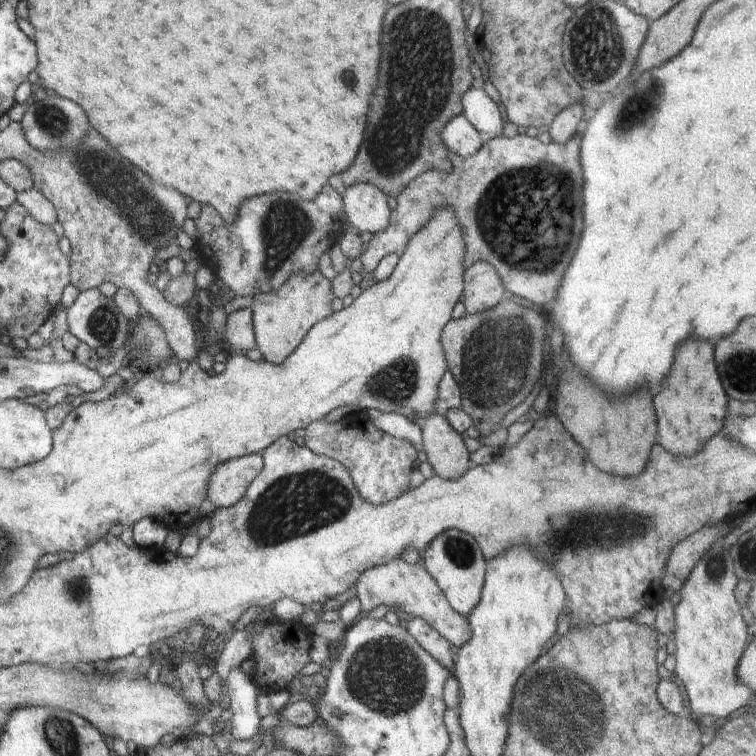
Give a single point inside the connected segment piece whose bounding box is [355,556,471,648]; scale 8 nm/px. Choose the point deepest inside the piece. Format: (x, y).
(411, 587)

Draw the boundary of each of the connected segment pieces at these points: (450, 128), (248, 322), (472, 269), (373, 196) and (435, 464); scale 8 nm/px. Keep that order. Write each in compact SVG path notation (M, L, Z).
M458 115L446 123L441 139L450 152L459 157L468 158L480 150L485 136L472 126L472 123L464 118L464 115Z
M251 308L238 309L227 316L224 342L234 352L246 352L257 346Z
M488 263L471 264L463 274L465 291L464 306L468 315L475 315L494 308L504 299L504 285L498 272Z
M367 182L346 187L343 207L354 230L368 234L382 232L388 226L391 215L386 198L381 189Z
M436 412L418 422L423 436L422 458L427 460L439 477L455 481L459 479L472 464L469 461L470 453L464 445L465 436L452 428L446 417L438 415Z

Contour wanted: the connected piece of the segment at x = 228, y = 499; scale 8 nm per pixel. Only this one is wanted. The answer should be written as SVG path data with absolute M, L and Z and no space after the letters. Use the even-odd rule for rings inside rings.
M246 455L217 464L207 482L208 500L216 507L236 504L250 483L260 474L263 457Z

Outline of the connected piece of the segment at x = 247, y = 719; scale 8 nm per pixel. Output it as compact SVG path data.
M231 668L226 684L228 708L232 710L232 718L226 725L225 731L233 740L250 740L259 732L257 710L257 688L252 684L242 668Z

